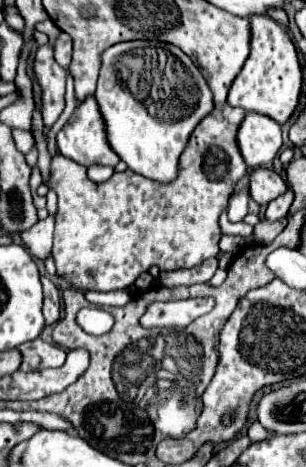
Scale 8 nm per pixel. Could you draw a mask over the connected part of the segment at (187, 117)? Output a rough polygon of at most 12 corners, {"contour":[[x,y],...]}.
{"contour":[[159,40],[111,46],[95,98],[135,174],[177,178],[213,110],[199,66]]}

